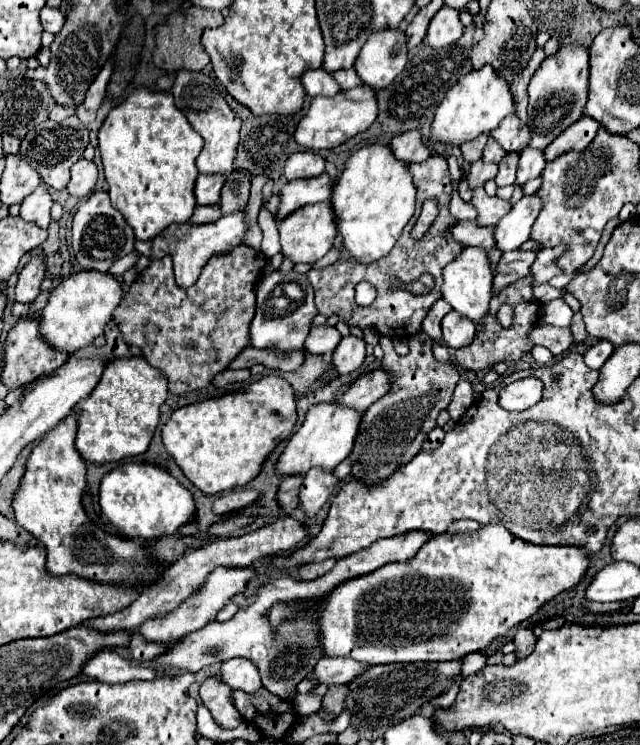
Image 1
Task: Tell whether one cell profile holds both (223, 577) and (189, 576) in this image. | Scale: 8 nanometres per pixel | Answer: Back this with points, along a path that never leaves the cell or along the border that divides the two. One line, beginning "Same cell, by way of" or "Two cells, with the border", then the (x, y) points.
Two cells, with the border (190, 596), (197, 593), (200, 586), (204, 585), (204, 580), (206, 580), (208, 574), (211, 574), (212, 570), (217, 569), (217, 567), (241, 568)

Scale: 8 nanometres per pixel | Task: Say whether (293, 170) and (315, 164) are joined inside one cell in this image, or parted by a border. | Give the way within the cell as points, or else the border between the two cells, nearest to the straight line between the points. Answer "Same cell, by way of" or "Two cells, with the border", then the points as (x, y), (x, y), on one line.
Same cell, by way of (303, 163)

